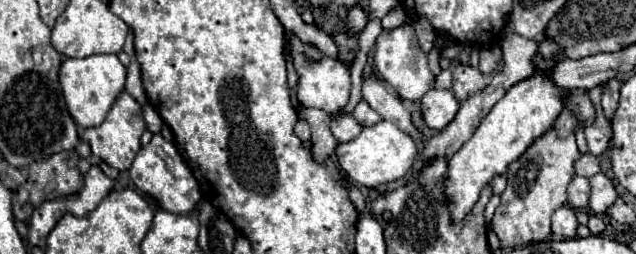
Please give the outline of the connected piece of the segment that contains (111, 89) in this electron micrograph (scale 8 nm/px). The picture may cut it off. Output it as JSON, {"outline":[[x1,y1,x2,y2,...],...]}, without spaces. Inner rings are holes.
{"outline":[[98,53,84,59,64,59,60,67,60,85,64,101,70,117,80,129,96,127,106,119,110,107,124,91,124,83,126,83,126,67,120,63,118,55]]}

